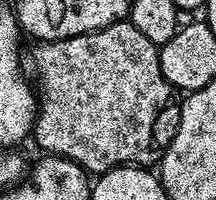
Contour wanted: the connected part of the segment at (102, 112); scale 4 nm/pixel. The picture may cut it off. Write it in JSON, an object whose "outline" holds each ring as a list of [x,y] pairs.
{"outline":[[[130,20],[115,21],[109,27],[98,29],[85,35],[73,35],[60,41],[45,41],[34,46],[36,49],[31,53],[31,61],[35,64],[35,77],[37,82],[37,112],[35,114],[35,124],[33,126],[33,141],[43,148],[44,154],[53,157],[64,157],[73,163],[77,163],[88,174],[98,175],[107,173],[110,169],[118,169],[120,165],[138,165],[140,167],[151,167],[162,157],[164,149],[173,139],[173,135],[179,126],[179,106],[181,104],[180,94],[175,86],[165,79],[161,71],[159,62],[160,46],[153,44],[137,27],[133,27]]]}

